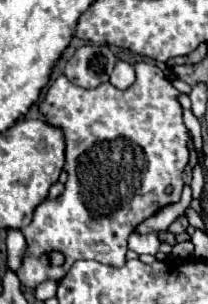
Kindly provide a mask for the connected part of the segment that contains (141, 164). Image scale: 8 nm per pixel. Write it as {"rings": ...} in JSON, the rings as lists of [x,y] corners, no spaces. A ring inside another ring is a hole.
{"rings":[[[139,62],[135,64],[135,74],[137,78],[127,90],[119,90],[111,82],[105,82],[93,90],[81,90],[61,74],[39,104],[45,122],[63,132],[65,172],[69,178],[63,194],[55,200],[43,200],[35,208],[31,224],[21,230],[27,240],[25,260],[17,272],[23,286],[37,288],[47,278],[59,282],[69,272],[69,266],[81,258],[101,260],[109,266],[123,266],[129,234],[163,206],[179,202],[183,190],[181,172],[189,160],[189,136],[181,118],[181,104],[177,102],[179,92],[163,78],[163,70],[155,64]],[[53,250],[65,256],[61,266],[51,266],[49,254]]]}

